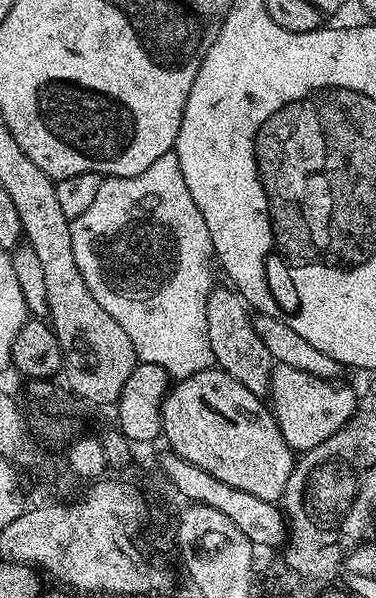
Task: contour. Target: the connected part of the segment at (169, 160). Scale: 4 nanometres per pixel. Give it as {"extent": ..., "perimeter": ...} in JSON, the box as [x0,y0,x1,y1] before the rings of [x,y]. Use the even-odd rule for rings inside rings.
{"extent":[70,151,216,381],"perimeter":[[[170,151],[164,154],[164,158],[156,158],[148,170],[139,176],[112,176],[103,179],[100,190],[96,194],[96,199],[92,201],[92,206],[70,222],[70,233],[72,234],[72,254],[76,254],[76,266],[80,274],[84,274],[84,282],[88,282],[88,290],[92,290],[92,298],[120,322],[120,326],[132,342],[132,346],[138,354],[139,361],[143,364],[158,364],[175,381],[188,378],[197,372],[203,372],[205,368],[214,364],[214,355],[208,342],[208,318],[206,317],[206,303],[210,297],[216,281],[210,277],[210,260],[212,264],[212,238],[208,234],[208,222],[204,222],[204,214],[192,202],[192,194],[188,194],[188,185],[184,183],[184,174],[180,174],[180,162],[175,152]]]}

